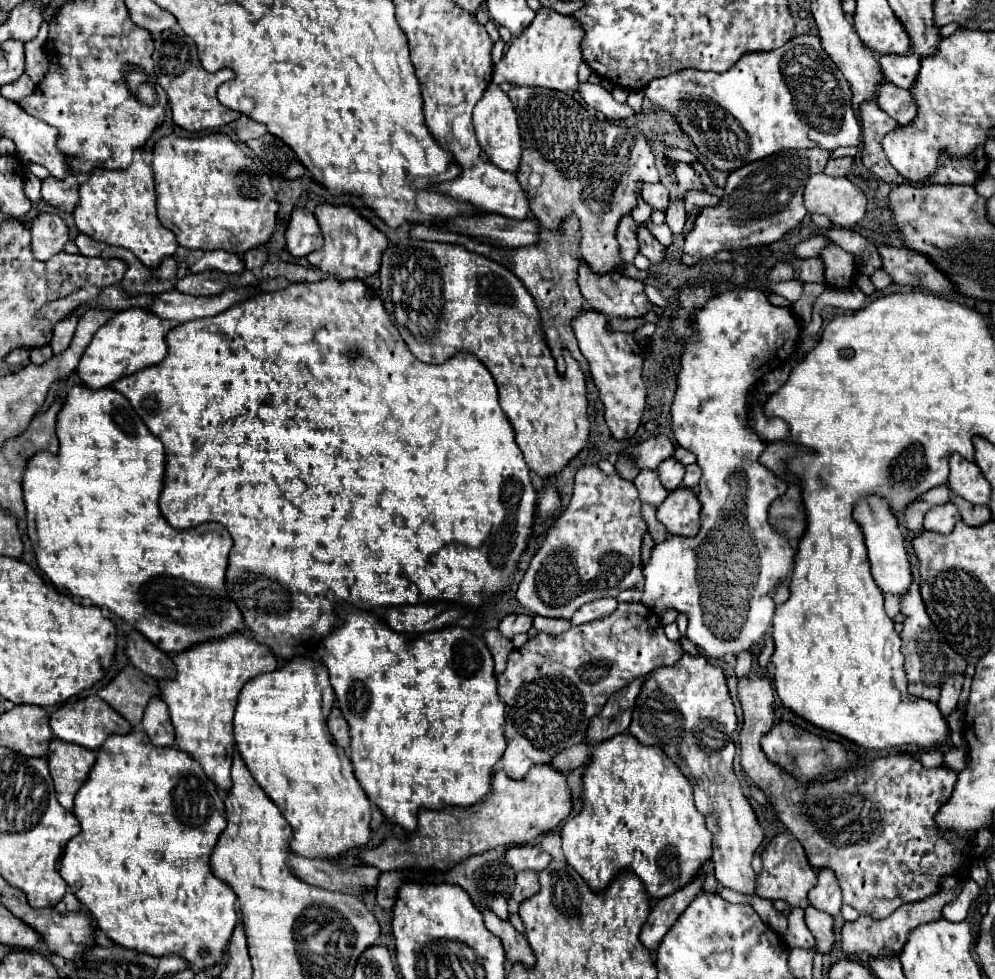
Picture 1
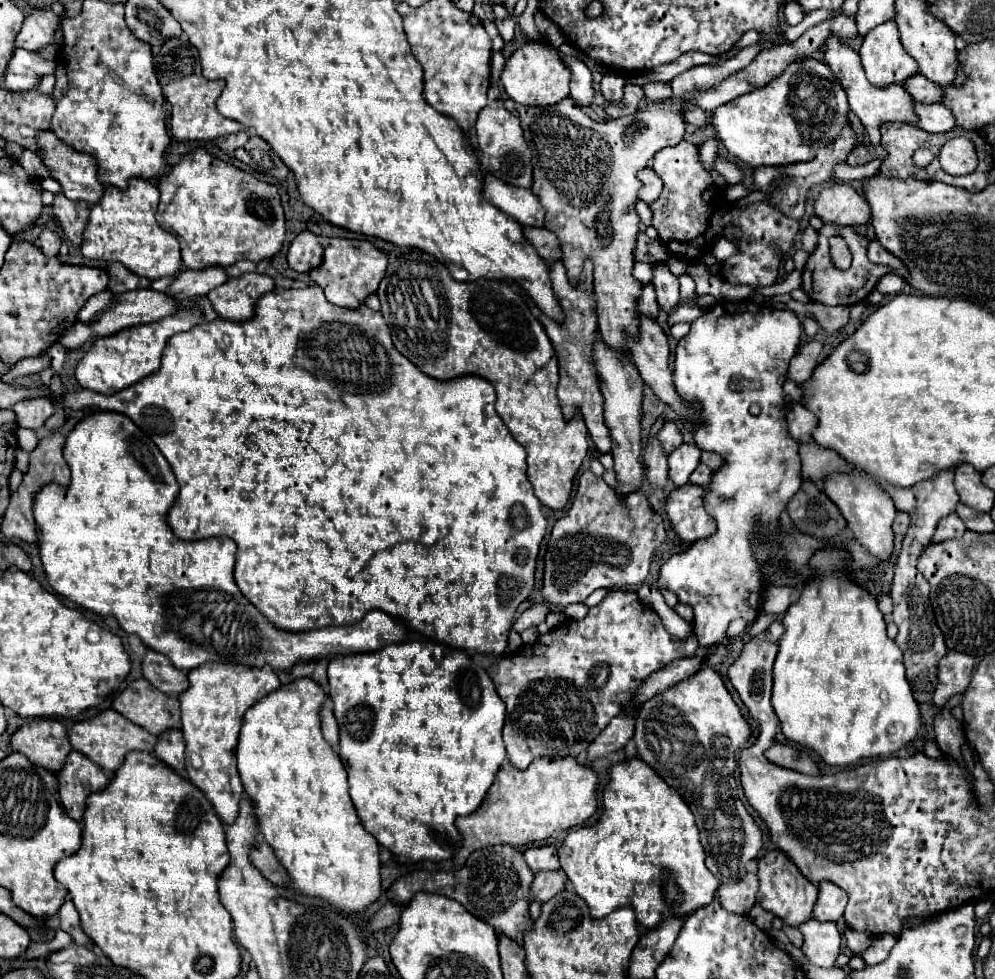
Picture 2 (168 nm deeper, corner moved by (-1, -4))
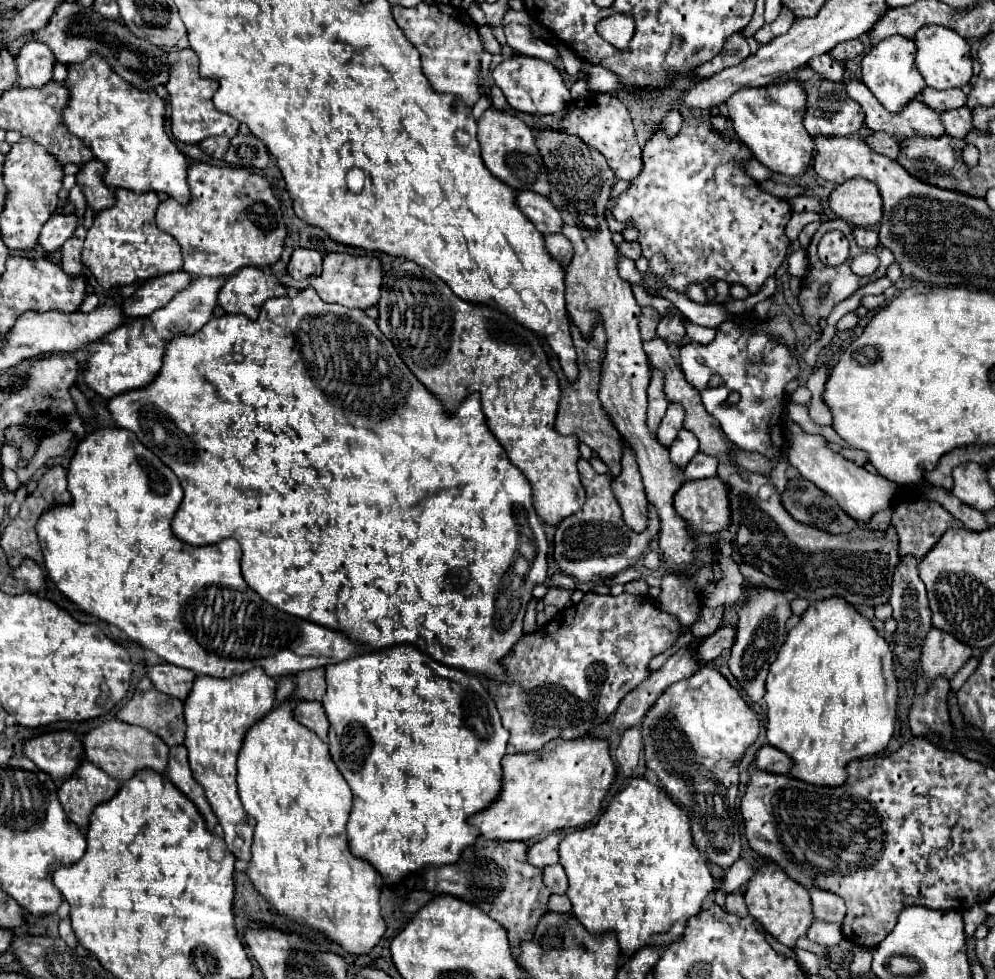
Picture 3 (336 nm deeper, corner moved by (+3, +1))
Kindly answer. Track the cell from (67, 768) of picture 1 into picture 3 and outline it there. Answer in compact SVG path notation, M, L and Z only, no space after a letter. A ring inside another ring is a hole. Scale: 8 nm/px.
M84 760L76 774L62 782L58 798L64 806L66 816L78 824L82 830L88 828L94 808L110 800L120 790L120 782L106 776L98 766Z

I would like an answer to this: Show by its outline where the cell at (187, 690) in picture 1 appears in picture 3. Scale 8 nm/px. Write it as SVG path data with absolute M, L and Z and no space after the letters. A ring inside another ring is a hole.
M252 668L250 672L232 678L198 676L190 696L184 702L184 718L188 726L184 746L188 750L193 777L204 788L206 798L220 820L220 826L224 828L226 846L236 858L242 860L250 860L254 818L246 814L238 798L236 758L250 726L260 722L266 716L266 712L272 710L274 690L274 678L266 676L262 668Z

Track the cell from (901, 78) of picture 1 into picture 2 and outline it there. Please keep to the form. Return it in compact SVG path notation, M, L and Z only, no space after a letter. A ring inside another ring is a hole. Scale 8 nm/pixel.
M914 73L912 77L908 77L904 81L904 87L908 89L910 97L914 101L922 101L922 103L938 103L942 97L942 89L936 87L934 81L930 81L928 77L924 77L922 73Z

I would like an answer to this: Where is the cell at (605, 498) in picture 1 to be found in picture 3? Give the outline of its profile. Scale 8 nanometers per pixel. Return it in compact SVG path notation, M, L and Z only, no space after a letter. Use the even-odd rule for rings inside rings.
M580 460L578 470L586 488L586 504L582 506L582 510L558 524L554 536L554 560L564 574L574 576L580 582L596 582L616 576L618 572L634 566L640 560L640 556L648 550L650 540L658 534L658 516L654 512L654 506L650 506L650 524L646 532L632 532L622 520L622 510L610 488L610 476L594 472L588 460Z

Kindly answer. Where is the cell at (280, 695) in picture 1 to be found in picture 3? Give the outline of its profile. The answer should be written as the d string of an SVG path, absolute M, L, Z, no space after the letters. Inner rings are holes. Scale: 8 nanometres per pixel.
M290 700L276 706L248 730L238 756L238 792L244 810L256 818L252 858L246 866L246 876L254 890L268 900L270 910L284 916L286 922L298 922L324 934L326 940L340 944L352 956L368 954L384 936L386 924L380 916L380 892L376 888L374 868L350 856L346 844L352 792L338 768L334 768L328 746L294 720Z

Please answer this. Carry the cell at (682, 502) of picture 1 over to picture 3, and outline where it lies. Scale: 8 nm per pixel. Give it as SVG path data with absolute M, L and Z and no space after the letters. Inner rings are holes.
M718 476L686 482L674 496L674 508L696 532L722 532L730 526L728 484Z

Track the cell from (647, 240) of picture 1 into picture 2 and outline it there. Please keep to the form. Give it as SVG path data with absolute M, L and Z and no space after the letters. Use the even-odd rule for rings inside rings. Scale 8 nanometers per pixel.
M666 261L654 263L654 279L652 279L652 285L656 289L658 303L660 303L662 311L664 313L670 313L678 305L680 295L678 295L678 279L670 273Z

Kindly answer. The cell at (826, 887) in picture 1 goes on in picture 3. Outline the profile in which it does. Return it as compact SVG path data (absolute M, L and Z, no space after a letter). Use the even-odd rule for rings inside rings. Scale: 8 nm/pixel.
M812 888L810 890L810 898L812 898L812 912L816 920L824 920L824 922L842 922L844 920L844 900L832 892L820 890L820 888Z

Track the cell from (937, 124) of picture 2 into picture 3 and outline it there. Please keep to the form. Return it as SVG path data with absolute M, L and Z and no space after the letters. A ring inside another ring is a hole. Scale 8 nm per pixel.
M956 108L952 112L942 112L940 116L942 116L942 122L946 124L948 134L954 136L954 138L964 140L970 134L970 130L974 128L970 108Z

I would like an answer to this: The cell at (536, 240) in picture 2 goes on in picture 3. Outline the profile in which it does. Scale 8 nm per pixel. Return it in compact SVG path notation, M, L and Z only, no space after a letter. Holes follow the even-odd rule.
M552 234L552 236L544 236L546 240L546 248L550 250L550 254L554 258L560 260L560 264L566 268L574 256L574 248L570 244L570 240L564 234Z

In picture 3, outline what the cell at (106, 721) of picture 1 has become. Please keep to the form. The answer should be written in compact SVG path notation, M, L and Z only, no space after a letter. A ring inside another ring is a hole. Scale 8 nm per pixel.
M108 720L102 726L88 732L84 738L84 756L88 762L102 768L114 780L130 780L138 770L154 770L158 774L166 774L168 768L168 752L170 748L162 742L162 738L146 732L144 728L122 724L120 720Z

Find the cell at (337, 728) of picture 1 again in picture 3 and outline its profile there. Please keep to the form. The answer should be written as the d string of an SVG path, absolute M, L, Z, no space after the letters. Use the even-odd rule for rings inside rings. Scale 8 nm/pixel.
M298 702L296 708L292 710L294 712L294 718L306 726L308 730L312 730L318 738L326 740L328 736L328 720L326 720L326 714L324 714L324 708L320 702Z

